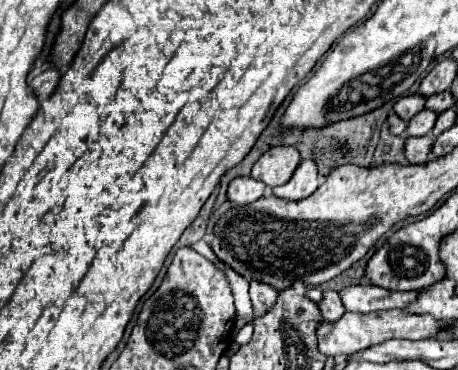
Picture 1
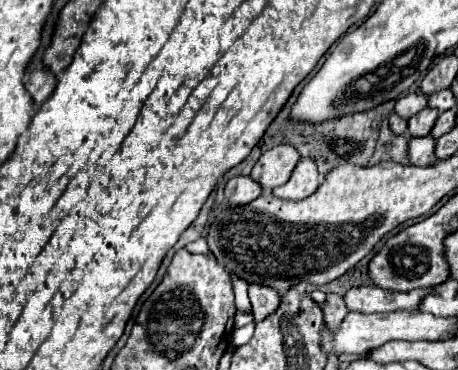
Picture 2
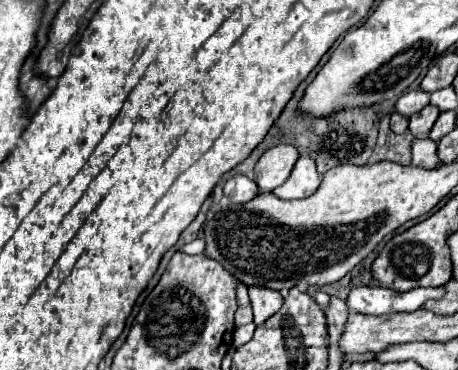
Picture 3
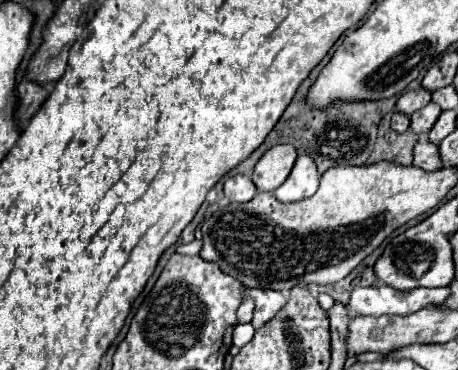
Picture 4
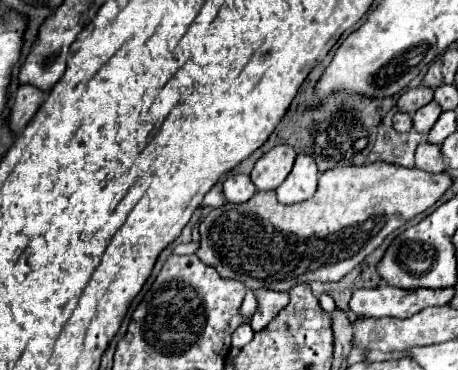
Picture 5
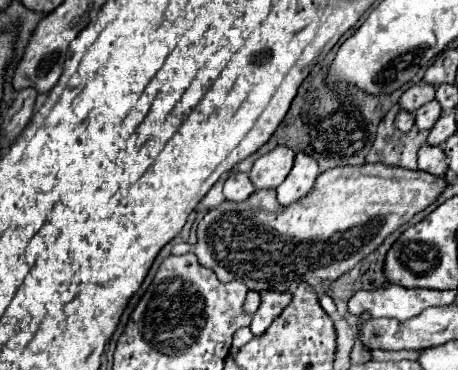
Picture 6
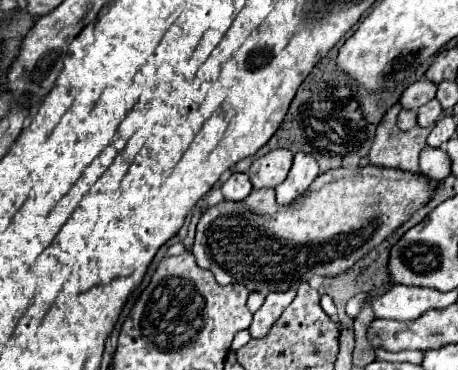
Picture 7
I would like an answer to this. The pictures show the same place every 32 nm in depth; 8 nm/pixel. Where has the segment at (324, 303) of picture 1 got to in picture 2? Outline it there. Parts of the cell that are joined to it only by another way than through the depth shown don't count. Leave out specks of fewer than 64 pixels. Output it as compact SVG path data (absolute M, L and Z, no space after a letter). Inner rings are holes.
M326 294L326 302L322 304L324 322L328 328L336 330L336 326L342 322L342 318L348 314L344 300L338 294Z

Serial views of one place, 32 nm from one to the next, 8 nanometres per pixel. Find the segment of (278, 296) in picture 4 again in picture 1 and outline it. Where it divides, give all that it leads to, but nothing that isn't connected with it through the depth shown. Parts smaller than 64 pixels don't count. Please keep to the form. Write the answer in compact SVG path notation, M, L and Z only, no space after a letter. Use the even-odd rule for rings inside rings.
M250 282L250 300L252 300L252 306L254 306L254 316L260 316L264 314L274 302L276 302L276 290L268 284L262 284L262 282Z

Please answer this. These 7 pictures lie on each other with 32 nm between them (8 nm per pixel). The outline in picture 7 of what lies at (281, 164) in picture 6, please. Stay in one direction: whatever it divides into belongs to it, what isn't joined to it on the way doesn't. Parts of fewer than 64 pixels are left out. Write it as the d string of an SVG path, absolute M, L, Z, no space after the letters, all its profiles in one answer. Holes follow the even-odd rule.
M276 148L266 156L256 158L248 170L254 188L276 188L282 184L292 168L292 158L294 154L288 148Z

